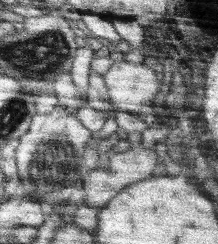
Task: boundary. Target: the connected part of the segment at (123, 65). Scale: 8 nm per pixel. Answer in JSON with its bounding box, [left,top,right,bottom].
[104,61,161,114]

